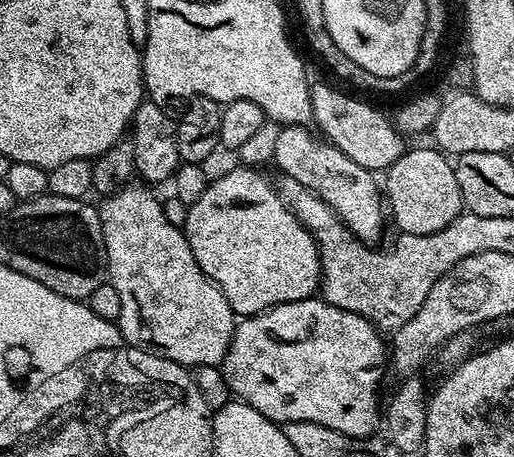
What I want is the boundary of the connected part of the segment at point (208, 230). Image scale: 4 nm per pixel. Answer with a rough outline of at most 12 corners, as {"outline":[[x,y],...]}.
{"outline":[[253,166],[183,231],[238,317],[321,288],[313,234]]}

